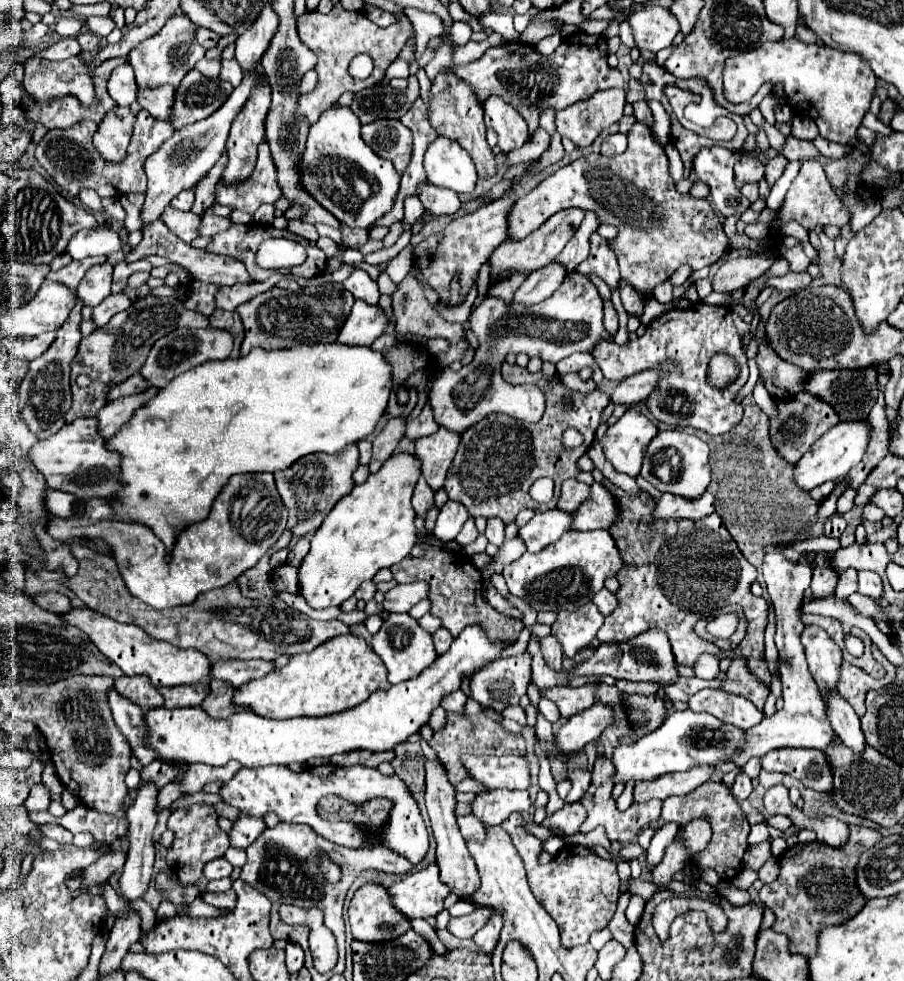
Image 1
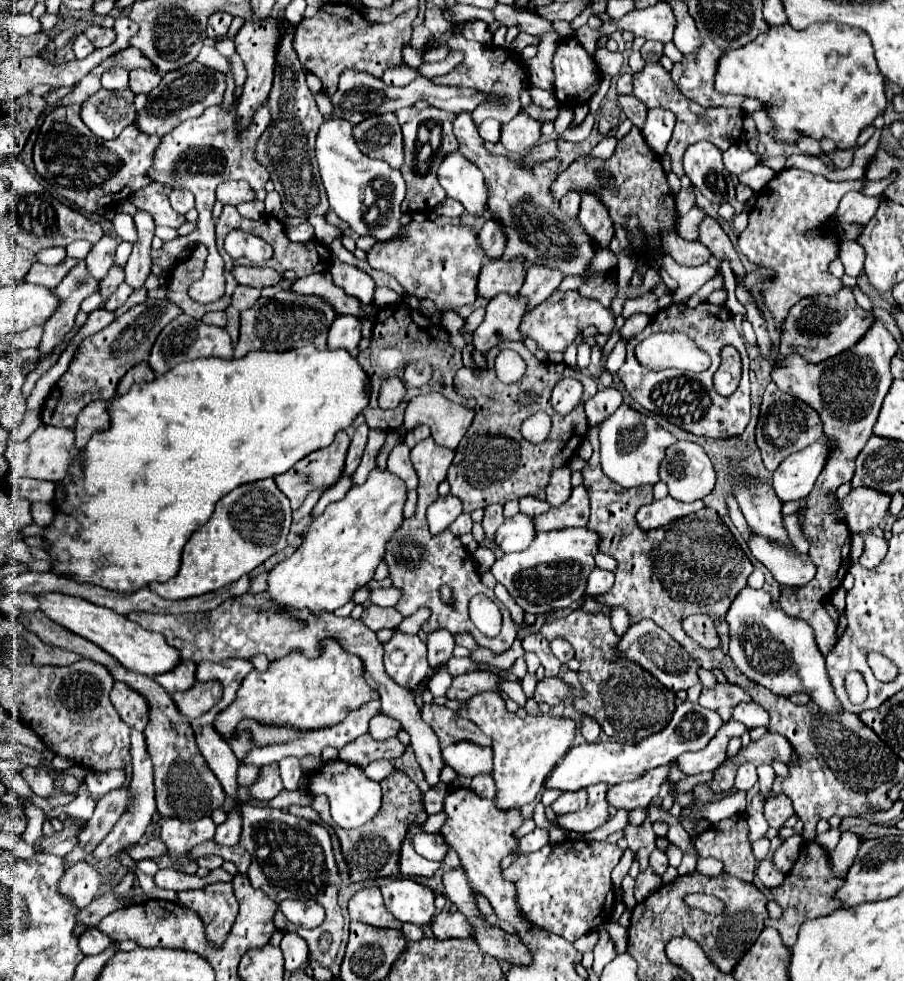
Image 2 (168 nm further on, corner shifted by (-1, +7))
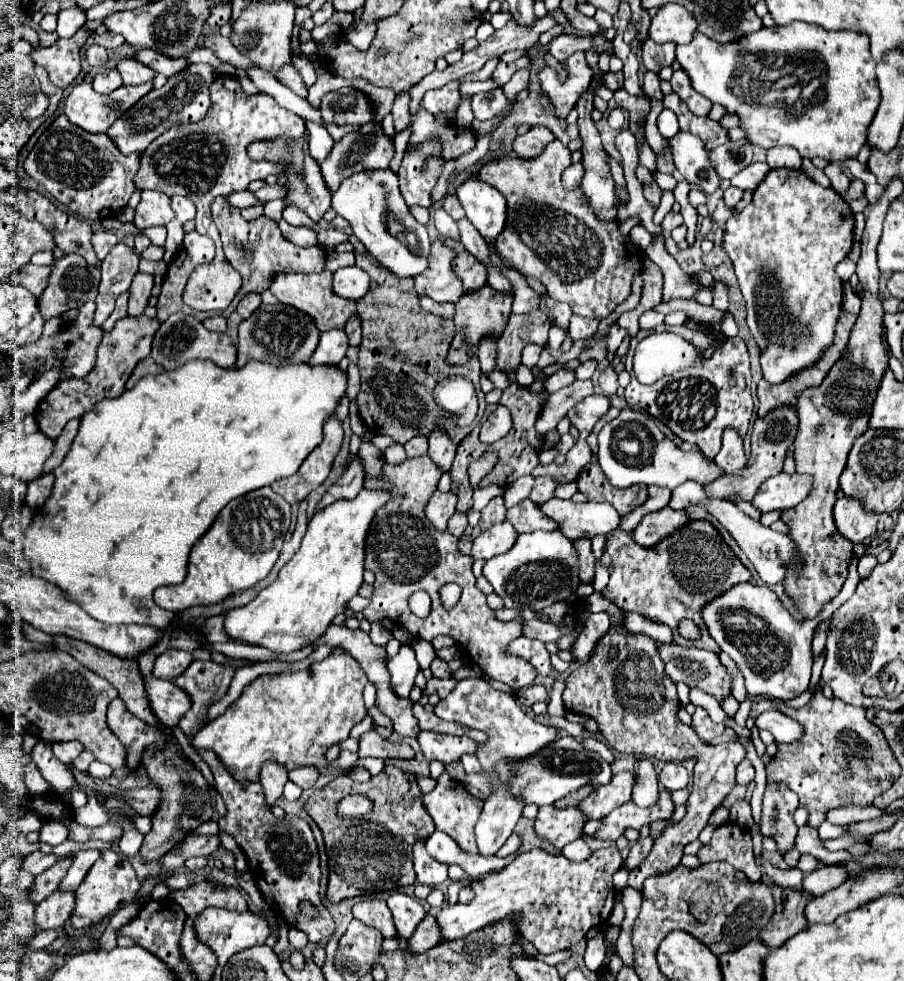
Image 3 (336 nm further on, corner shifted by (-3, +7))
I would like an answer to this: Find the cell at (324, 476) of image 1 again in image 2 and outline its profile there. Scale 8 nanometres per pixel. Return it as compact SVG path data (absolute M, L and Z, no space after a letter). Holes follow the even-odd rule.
M337 431L335 441L329 447L303 457L299 463L295 463L291 471L275 477L277 487L287 495L293 511L301 507L309 491L317 487L331 487L333 483L339 481L347 449L349 449L347 433Z

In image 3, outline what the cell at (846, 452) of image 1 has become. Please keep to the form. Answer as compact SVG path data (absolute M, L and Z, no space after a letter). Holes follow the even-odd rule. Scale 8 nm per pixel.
M777 473L773 477L769 477L759 491L753 497L753 505L767 513L773 509L791 509L797 503L801 503L801 499L805 499L805 495L809 495L809 487L813 485L813 477L811 475L801 475L801 473Z

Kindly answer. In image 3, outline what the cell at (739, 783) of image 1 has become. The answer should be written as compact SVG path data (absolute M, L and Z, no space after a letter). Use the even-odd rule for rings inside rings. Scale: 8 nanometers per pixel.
M743 759L737 767L737 783L739 785L749 785L753 779L755 779L755 769L753 769L749 759Z

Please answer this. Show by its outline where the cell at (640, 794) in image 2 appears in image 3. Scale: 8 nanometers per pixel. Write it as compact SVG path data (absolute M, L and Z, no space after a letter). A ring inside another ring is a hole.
M621 771L613 775L613 781L609 785L595 787L587 799L581 803L581 811L589 819L599 819L609 815L609 811L621 807L623 803L631 801L635 787L635 775L629 771Z

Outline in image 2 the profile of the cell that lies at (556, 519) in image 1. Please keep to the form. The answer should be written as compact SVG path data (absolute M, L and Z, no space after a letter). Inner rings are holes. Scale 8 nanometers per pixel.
M517 513L497 529L493 543L503 553L513 553L527 549L533 537L535 537L535 527L531 527L531 517Z

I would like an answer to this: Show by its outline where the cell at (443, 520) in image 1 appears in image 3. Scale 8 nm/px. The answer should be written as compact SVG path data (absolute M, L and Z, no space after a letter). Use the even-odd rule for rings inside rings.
M435 491L433 497L429 499L427 507L425 507L425 515L435 525L435 529L445 531L447 529L447 521L455 513L455 505L457 505L457 495L453 491L449 491L449 493Z

